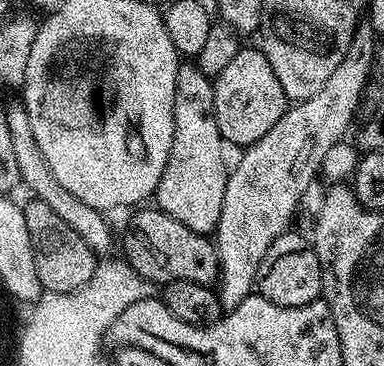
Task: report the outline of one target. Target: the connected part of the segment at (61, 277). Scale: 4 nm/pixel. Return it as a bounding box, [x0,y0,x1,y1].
[22,197,96,292]

